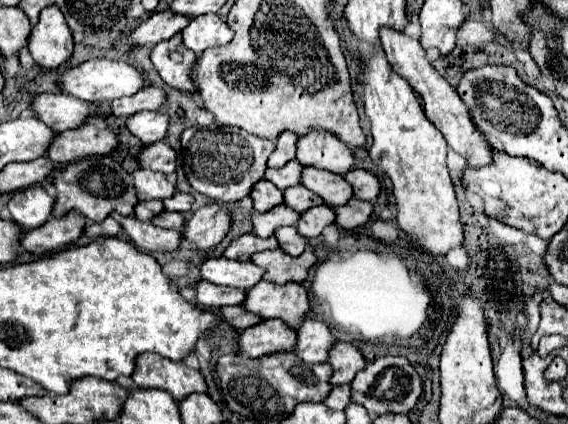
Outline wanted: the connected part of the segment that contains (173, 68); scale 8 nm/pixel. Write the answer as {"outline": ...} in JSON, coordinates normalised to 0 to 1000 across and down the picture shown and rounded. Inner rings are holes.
{"outline":[[[308,80],[294,99],[280,99],[280,108],[273,108],[266,123],[266,142],[294,203],[312,208],[315,217],[347,222],[350,208],[340,189],[340,156],[347,146],[347,132],[326,113],[319,80]]]}

